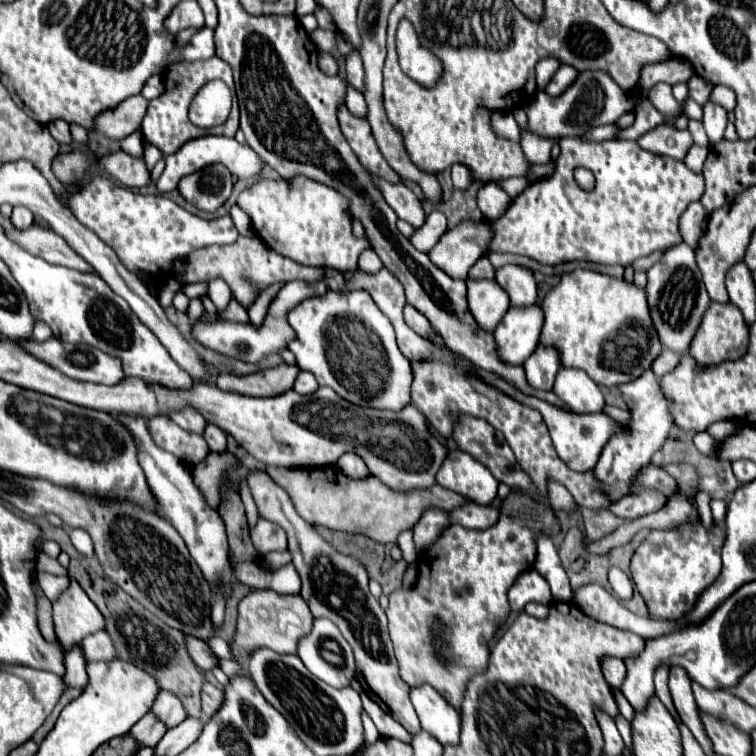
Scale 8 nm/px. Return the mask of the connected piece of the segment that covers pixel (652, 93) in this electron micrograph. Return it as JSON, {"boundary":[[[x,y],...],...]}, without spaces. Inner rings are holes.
{"boundary":[[[663,82],[655,84],[649,90],[649,100],[665,116],[665,124],[673,127],[677,116],[679,116],[679,112],[681,112],[681,104],[675,102],[675,98],[671,94],[671,86],[669,84],[663,84]]]}

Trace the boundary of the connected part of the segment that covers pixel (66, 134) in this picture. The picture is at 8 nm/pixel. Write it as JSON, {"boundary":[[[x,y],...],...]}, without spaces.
{"boundary":[[[56,119],[48,124],[48,130],[59,142],[59,144],[67,144],[70,145],[72,143],[72,136],[70,132],[70,126],[62,119]]]}

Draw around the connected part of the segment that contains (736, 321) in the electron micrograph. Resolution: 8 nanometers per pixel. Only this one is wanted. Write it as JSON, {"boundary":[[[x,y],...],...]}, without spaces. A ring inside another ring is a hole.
{"boundary":[[[711,302],[711,306],[707,308],[707,312],[703,316],[703,322],[693,338],[689,354],[695,356],[695,360],[699,364],[713,366],[723,360],[739,360],[747,352],[747,346],[749,346],[749,324],[745,322],[739,308],[733,306],[731,302],[729,304]]]}

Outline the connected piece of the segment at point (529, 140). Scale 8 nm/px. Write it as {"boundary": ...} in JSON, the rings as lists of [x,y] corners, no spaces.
{"boundary":[[[523,132],[523,136],[521,136],[523,154],[531,164],[549,164],[549,160],[551,160],[549,152],[551,152],[553,144],[555,144],[555,140],[533,136],[529,132]]]}

